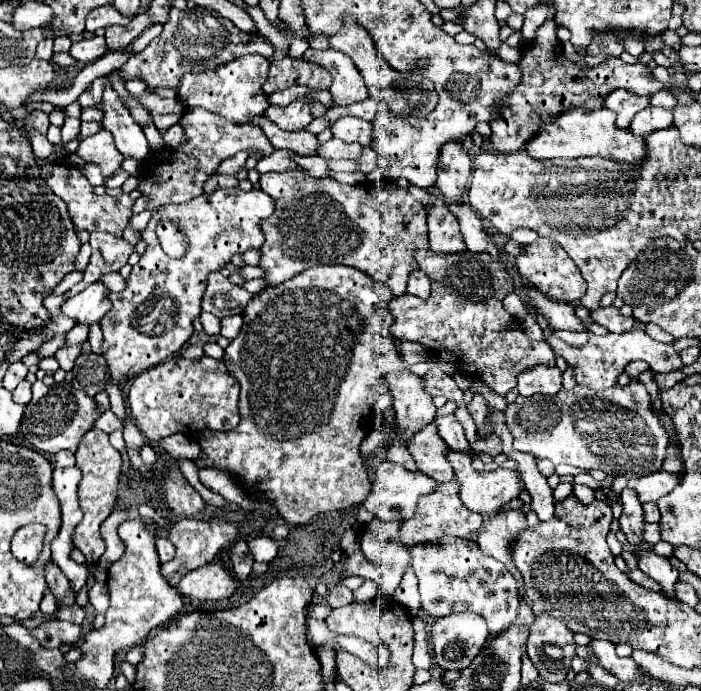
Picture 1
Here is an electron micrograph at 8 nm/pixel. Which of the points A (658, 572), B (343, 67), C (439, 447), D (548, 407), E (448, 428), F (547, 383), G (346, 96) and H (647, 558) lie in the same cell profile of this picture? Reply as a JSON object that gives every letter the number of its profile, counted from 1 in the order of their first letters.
{"A":1,"B":2,"C":3,"D":4,"E":5,"F":6,"G":2,"H":1}

